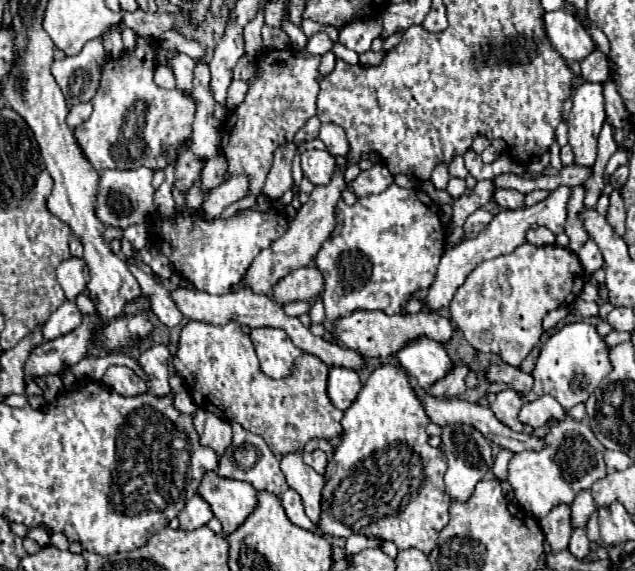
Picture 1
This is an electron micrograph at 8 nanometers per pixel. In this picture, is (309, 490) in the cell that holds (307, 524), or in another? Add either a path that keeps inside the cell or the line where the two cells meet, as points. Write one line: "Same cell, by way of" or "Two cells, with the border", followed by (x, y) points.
Two cells, with the border (289, 488), (296, 490), (300, 494), (306, 516), (315, 525)

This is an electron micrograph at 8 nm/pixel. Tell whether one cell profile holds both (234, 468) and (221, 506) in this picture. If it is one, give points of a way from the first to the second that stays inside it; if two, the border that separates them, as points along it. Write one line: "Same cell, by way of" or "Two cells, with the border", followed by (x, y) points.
Two cells, with the border (216, 470), (218, 476), (223, 476), (225, 479), (244, 481), (245, 483), (251, 484), (258, 491)

